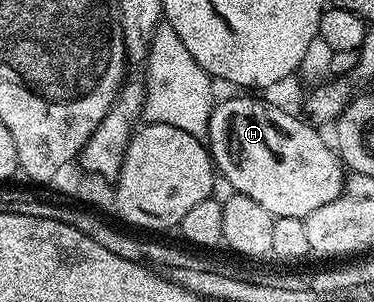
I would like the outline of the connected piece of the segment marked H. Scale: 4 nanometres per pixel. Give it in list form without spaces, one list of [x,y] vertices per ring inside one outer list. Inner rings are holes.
[[[241,95],[230,101],[218,100],[210,117],[207,148],[213,154],[216,172],[225,177],[235,193],[255,199],[263,211],[274,217],[304,218],[311,211],[324,207],[336,197],[342,196],[345,188],[346,168],[334,146],[320,137],[318,130],[308,120],[296,117],[269,101],[260,101],[257,95]]]

